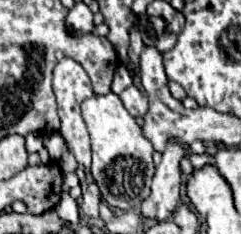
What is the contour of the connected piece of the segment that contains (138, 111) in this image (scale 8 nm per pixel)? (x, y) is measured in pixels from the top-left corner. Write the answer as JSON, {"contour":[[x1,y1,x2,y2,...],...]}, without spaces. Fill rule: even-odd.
{"contour":[[135,85,123,89,123,91,119,93,119,99,123,101,125,109,127,109,135,119,141,119,141,117,147,113,147,107,149,107,147,97,145,97,145,93,139,91]]}

